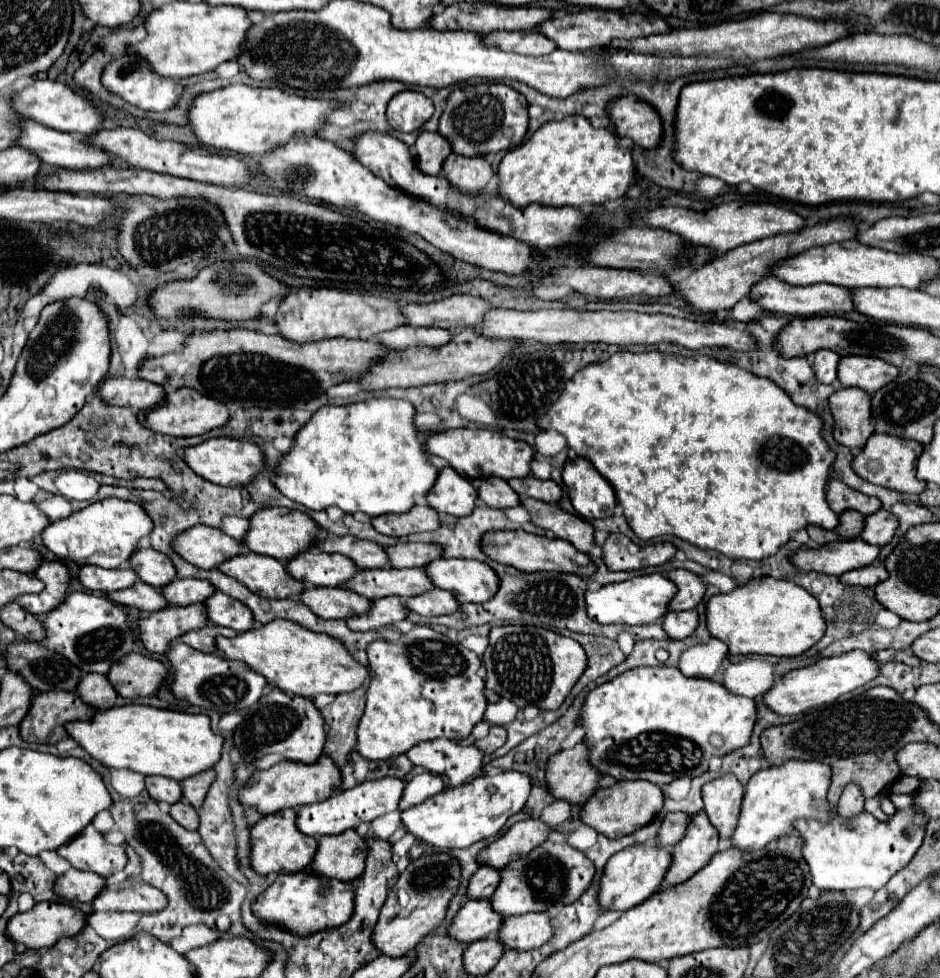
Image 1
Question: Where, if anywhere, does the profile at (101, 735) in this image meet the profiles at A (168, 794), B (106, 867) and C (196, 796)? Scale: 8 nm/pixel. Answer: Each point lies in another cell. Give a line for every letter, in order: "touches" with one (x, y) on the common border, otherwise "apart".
A: touches (164, 777)
B: apart
C: touches (196, 773)

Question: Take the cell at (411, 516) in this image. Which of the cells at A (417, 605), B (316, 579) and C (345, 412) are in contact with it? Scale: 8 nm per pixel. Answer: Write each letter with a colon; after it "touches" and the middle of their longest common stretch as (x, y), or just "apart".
A: apart
B: apart
C: touches (401, 511)

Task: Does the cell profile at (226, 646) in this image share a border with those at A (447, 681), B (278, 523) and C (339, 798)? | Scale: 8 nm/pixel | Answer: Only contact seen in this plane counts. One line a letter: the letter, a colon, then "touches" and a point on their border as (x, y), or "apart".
A: touches (370, 674)
B: apart
C: apart

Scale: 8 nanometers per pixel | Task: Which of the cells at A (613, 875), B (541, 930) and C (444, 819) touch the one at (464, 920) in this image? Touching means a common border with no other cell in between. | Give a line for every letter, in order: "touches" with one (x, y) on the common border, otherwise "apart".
A: apart
B: touches (497, 928)
C: apart

